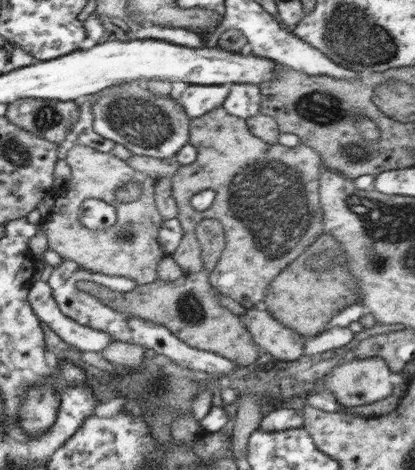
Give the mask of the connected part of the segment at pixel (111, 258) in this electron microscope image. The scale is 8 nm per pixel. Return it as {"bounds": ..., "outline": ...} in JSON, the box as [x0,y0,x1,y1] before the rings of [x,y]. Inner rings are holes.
{"bounds":[39,146,167,278],"outline":[[[76,146],[66,152],[66,163],[71,168],[70,180],[60,187],[54,194],[54,206],[50,214],[39,223],[39,229],[48,238],[48,246],[62,258],[70,259],[85,269],[97,273],[114,273],[116,276],[132,278],[140,276],[140,260],[142,259],[142,276],[148,272],[148,266],[160,264],[160,260],[167,254],[158,242],[158,232],[164,224],[164,219],[158,212],[156,200],[146,191],[132,202],[118,202],[114,198],[114,190],[131,180],[140,180],[146,188],[148,184],[144,178],[150,175],[131,167],[126,161],[111,153],[103,153],[88,146]],[[87,198],[98,198],[114,206],[117,221],[111,227],[102,230],[87,229],[78,221],[80,204]]]}

